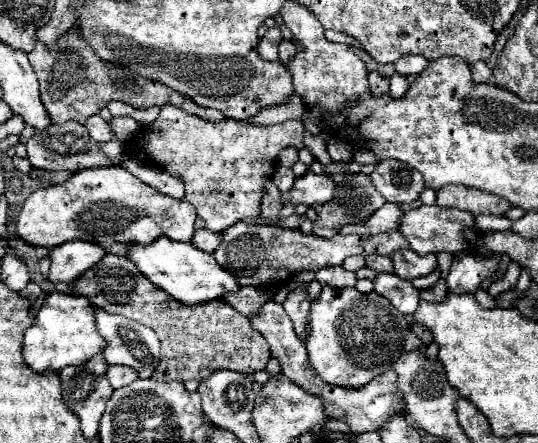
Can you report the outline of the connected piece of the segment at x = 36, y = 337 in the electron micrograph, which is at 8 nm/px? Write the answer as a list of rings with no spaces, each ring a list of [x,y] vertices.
[[[52,292],[46,296],[36,324],[24,334],[24,360],[34,372],[58,372],[66,366],[86,364],[94,354],[102,352],[108,342],[100,336],[94,318],[94,306],[84,296],[70,296],[64,292]]]

